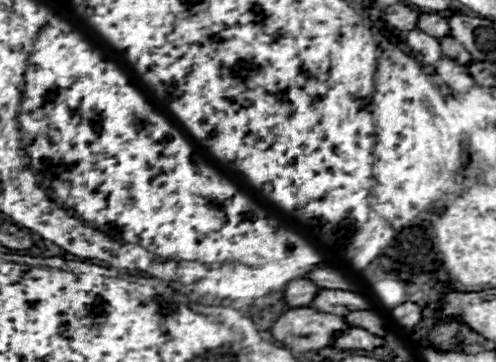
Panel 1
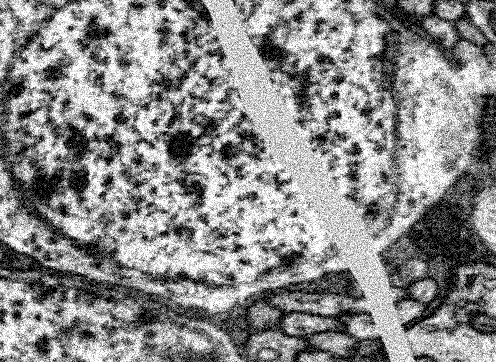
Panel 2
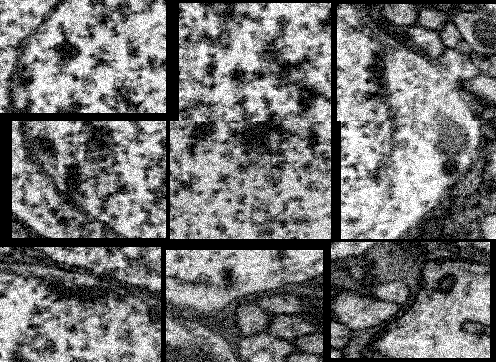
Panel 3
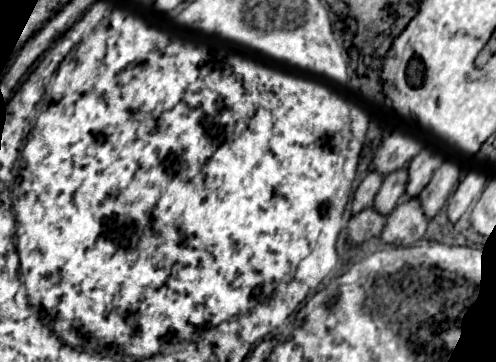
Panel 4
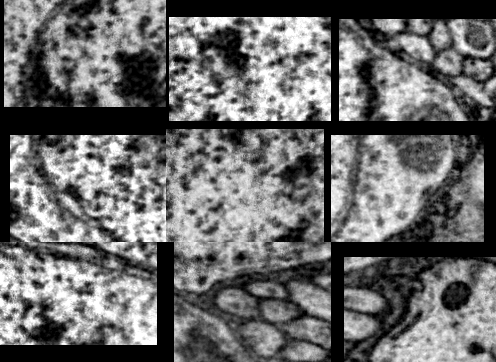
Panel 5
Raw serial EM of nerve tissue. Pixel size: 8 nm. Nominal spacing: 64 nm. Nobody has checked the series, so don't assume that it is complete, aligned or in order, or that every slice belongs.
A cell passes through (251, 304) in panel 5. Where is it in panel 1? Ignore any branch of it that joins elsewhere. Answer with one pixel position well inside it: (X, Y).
(300, 293)

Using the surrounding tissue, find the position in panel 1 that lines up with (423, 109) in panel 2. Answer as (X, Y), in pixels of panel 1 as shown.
(402, 127)

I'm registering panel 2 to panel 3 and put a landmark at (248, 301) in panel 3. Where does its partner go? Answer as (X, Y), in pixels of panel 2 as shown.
(249, 297)

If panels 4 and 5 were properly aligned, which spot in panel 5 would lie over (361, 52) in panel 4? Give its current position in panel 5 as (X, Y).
(424, 237)

